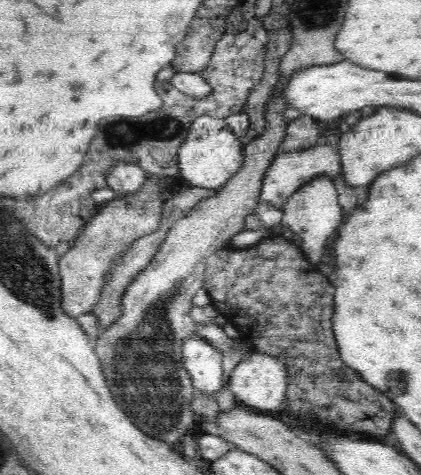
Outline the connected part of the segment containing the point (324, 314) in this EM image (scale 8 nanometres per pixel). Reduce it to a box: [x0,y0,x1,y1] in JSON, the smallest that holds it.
[203,234,398,440]

